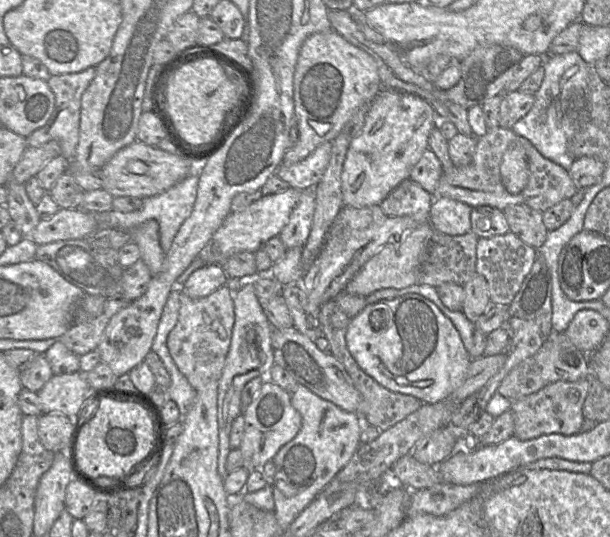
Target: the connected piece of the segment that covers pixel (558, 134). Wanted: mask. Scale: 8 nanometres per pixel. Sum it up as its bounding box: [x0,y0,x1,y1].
[514,52,592,171]

